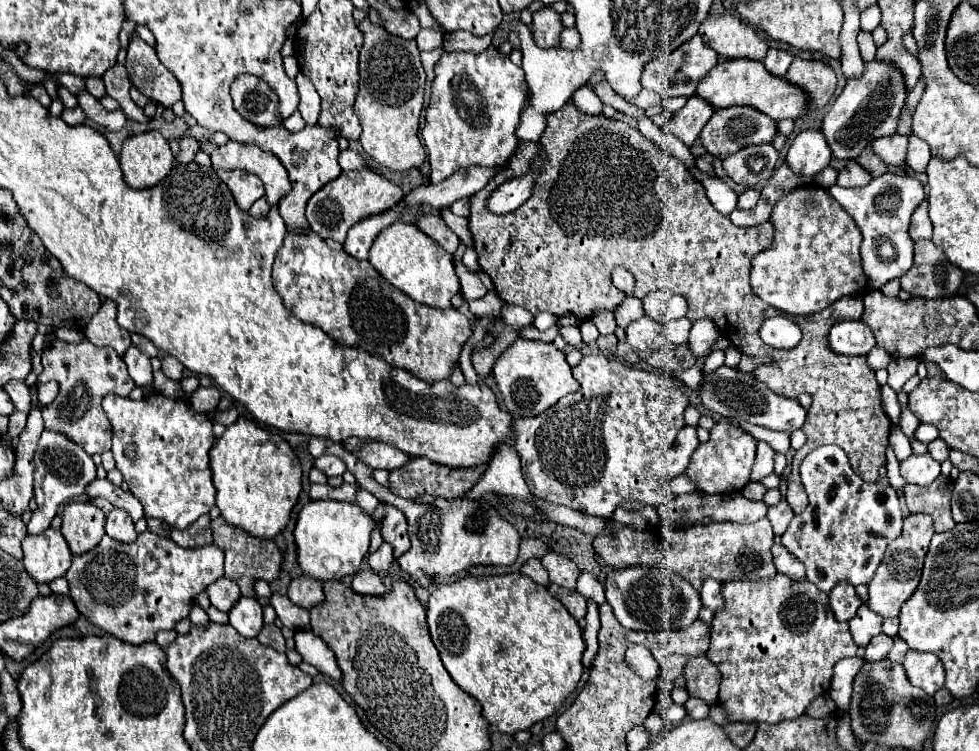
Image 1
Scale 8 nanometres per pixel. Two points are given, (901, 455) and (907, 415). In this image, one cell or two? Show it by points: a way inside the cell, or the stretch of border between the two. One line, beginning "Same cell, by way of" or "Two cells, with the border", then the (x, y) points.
Two cells, with the border (899, 427), (911, 440)

